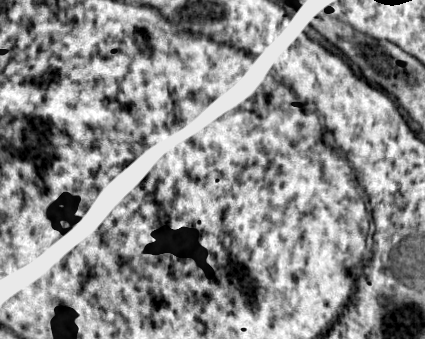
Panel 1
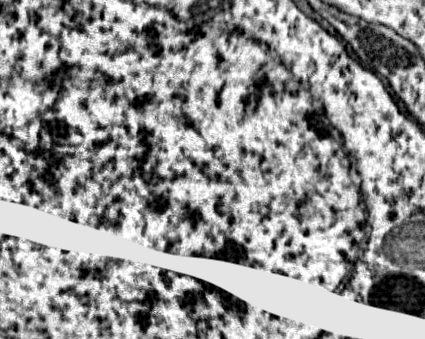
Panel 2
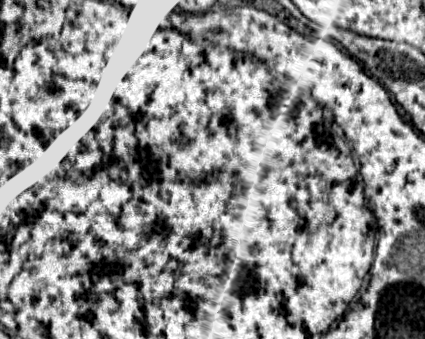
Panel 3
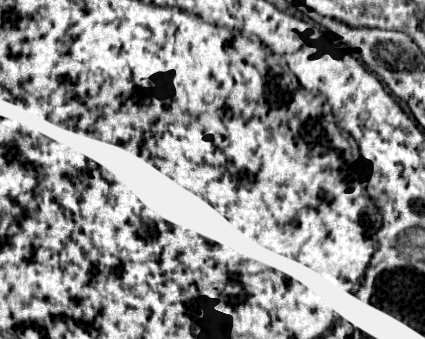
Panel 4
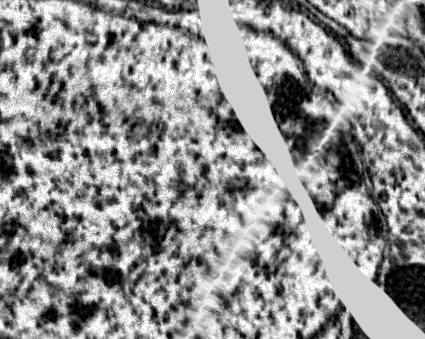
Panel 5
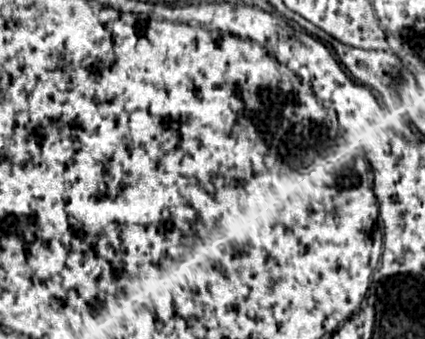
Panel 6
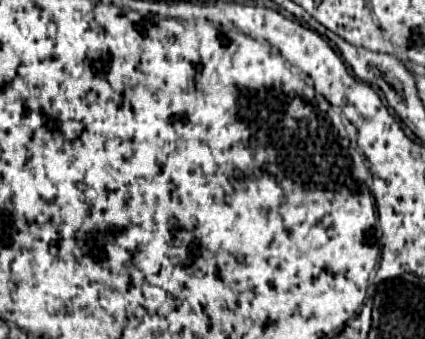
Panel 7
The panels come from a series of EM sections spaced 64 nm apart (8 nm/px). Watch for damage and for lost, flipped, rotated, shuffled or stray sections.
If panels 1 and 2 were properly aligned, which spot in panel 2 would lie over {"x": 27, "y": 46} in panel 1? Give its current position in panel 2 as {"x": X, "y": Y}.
{"x": 35, "y": 39}

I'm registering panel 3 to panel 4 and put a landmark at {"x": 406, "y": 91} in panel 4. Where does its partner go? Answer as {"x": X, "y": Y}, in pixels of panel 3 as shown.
{"x": 409, "y": 102}

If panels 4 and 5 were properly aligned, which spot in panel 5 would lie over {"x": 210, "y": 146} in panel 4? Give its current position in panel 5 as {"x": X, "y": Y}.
{"x": 195, "y": 161}

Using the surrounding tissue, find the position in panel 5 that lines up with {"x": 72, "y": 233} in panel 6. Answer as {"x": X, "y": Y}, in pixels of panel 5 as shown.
{"x": 64, "y": 239}

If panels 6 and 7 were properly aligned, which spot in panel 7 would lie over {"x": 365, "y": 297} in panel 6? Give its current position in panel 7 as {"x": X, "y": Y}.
{"x": 361, "y": 300}

